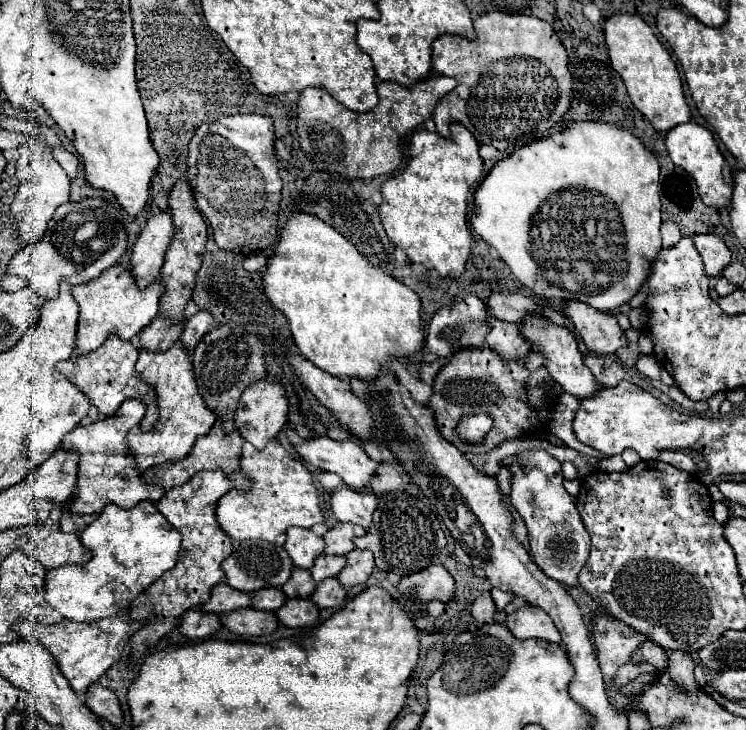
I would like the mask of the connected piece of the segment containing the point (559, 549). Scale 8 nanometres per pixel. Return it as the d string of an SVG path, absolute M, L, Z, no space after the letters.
M541 452L541 468L527 468L521 460L509 464L509 468L513 472L509 498L527 524L533 562L549 578L567 586L577 586L577 574L587 562L591 544L576 508L576 500L563 488L561 462L547 452Z

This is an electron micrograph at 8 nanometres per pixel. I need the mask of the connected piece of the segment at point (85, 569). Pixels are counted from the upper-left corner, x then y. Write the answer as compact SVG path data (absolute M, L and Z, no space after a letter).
M149 500L139 502L131 510L123 510L117 504L107 504L105 510L97 516L97 520L81 532L81 542L91 550L91 560L87 564L67 564L53 568L47 572L45 582L45 600L65 618L75 622L93 622L129 608L129 604L149 584L153 584L161 574L173 568L181 550L181 534L175 528L171 528L165 516Z

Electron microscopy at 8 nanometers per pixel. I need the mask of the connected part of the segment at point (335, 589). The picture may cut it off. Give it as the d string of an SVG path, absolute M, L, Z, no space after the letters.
M331 578L331 580L323 580L323 584L317 584L311 600L319 608L339 608L343 604L345 596L347 596L347 592L339 584L339 580L337 578Z

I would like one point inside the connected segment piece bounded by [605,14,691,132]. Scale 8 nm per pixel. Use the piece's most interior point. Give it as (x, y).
(651, 77)

